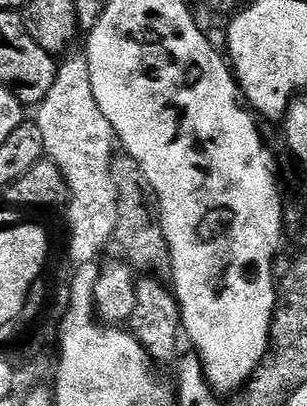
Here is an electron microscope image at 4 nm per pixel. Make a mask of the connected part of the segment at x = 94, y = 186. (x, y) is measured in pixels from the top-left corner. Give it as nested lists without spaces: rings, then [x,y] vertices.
[[[86,56],[66,57],[58,62],[49,95],[34,110],[33,124],[39,129],[46,160],[63,172],[67,184],[67,253],[72,266],[78,267],[95,261],[115,236],[117,201],[111,174],[111,144],[114,146],[117,138],[109,119],[105,119],[105,111],[97,107]]]

